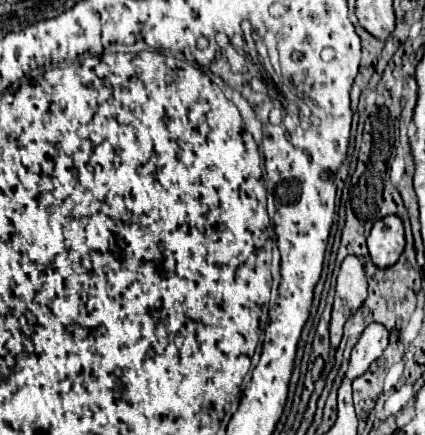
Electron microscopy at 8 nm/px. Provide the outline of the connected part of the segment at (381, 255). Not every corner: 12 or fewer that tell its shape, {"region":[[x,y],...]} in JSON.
{"region":[[385,216],[367,238],[377,268],[393,266],[405,248],[403,222]]}

